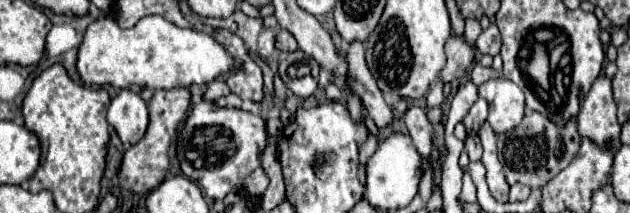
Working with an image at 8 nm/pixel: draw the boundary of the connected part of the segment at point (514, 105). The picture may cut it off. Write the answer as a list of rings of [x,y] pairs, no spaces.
[[[490,79],[480,85],[480,97],[488,101],[490,113],[488,123],[496,133],[504,133],[504,129],[514,129],[524,117],[524,93],[522,89],[504,79]]]

